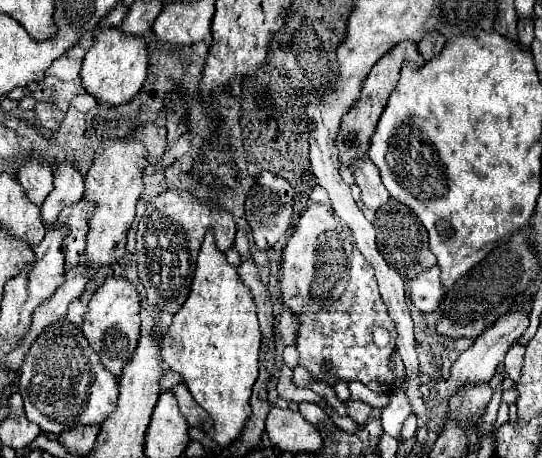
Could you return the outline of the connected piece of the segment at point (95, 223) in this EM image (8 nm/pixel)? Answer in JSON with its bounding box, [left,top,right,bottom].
[84,138,148,274]

